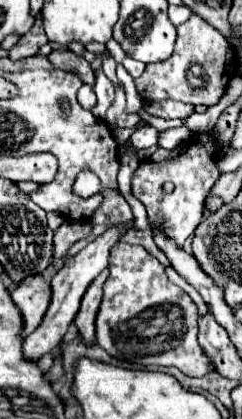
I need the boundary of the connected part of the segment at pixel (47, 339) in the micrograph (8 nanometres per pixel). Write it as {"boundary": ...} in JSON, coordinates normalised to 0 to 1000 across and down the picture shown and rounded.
{"boundary":[[[459,537],[450,551],[434,551],[417,566],[401,566],[384,580],[360,580],[351,594],[335,594],[310,613],[293,613],[269,637],[219,656],[211,666],[211,690],[219,690],[219,714],[211,714],[211,728],[194,737],[194,757],[178,761],[178,771],[161,776],[161,785],[145,785],[128,800],[103,804],[103,819],[95,819],[95,838],[103,838],[103,852],[128,857],[128,862],[153,862],[178,842],[202,842],[219,838],[219,828],[236,828],[252,814],[260,814],[260,800],[277,795],[285,776],[302,771],[318,742],[326,742],[326,728],[335,728],[335,709],[351,704],[360,685],[376,680],[376,671],[450,632],[442,618],[450,618],[450,594],[492,575],[492,547],[508,537]]]}

